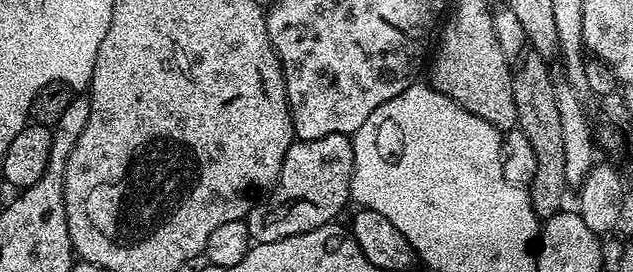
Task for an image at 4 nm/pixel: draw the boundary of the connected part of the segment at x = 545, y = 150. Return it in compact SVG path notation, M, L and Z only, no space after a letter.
M527 53L518 60L511 80L513 81L513 105L517 105L517 130L529 137L533 145L533 157L537 157L537 169L529 185L531 204L540 220L548 219L564 206L563 198L569 192L565 177L565 152L562 144L561 116L557 111L554 85L547 68L548 60L542 55Z

